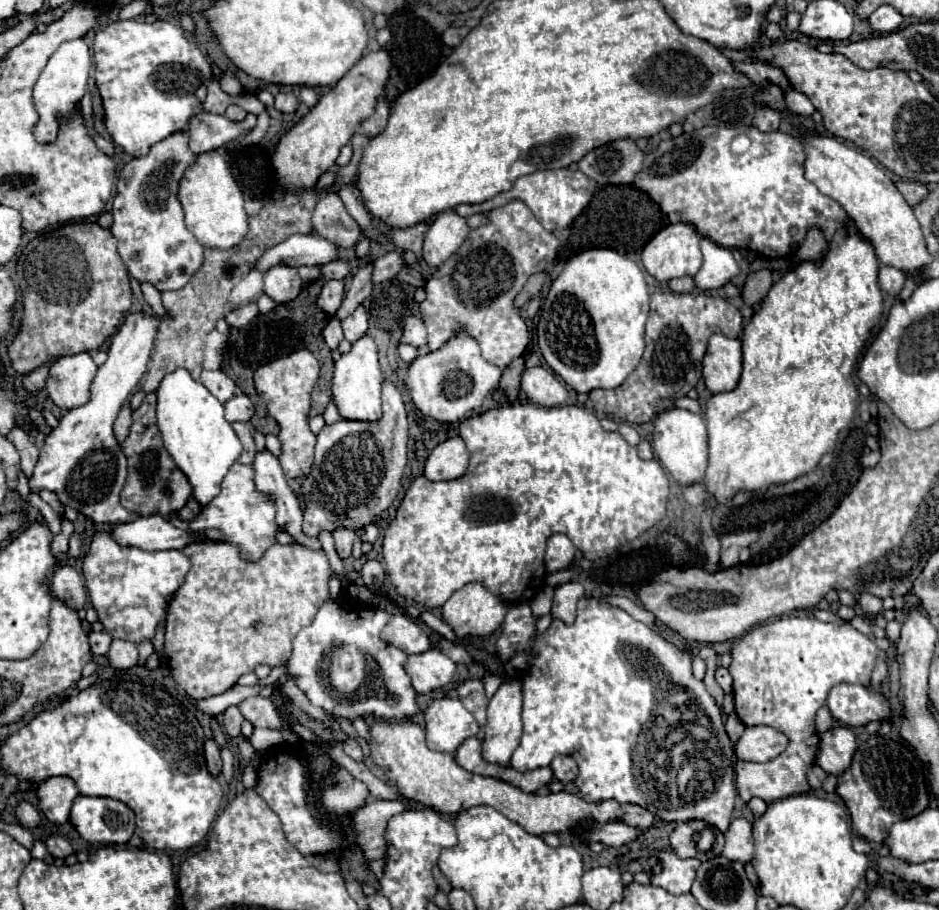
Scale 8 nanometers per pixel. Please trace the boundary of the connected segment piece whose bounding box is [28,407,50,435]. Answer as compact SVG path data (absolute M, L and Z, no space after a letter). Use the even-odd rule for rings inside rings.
M30 407L28 409L28 413L30 413L30 419L32 419L32 423L44 433L44 435L48 435L50 433L50 427L48 427L48 423L46 423L46 419L42 417L42 413L38 411L38 409L34 409L34 407Z

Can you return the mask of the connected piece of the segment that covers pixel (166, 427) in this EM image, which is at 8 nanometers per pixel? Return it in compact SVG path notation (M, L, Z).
M176 369L174 373L166 375L156 395L156 417L164 447L168 449L180 471L188 477L192 485L192 499L204 507L220 493L222 479L238 461L242 453L240 439L236 437L232 425L224 419L224 405L202 383L194 381L186 369Z

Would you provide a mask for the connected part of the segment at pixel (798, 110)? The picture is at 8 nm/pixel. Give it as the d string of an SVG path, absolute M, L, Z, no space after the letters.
M786 93L784 99L786 99L786 109L790 113L800 115L800 117L812 117L814 105L810 103L810 99L804 93Z

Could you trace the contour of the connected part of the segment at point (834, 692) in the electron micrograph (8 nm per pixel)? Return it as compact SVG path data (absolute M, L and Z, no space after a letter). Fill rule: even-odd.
M854 683L834 685L828 693L826 707L844 725L866 725L890 715L890 703L882 693Z

